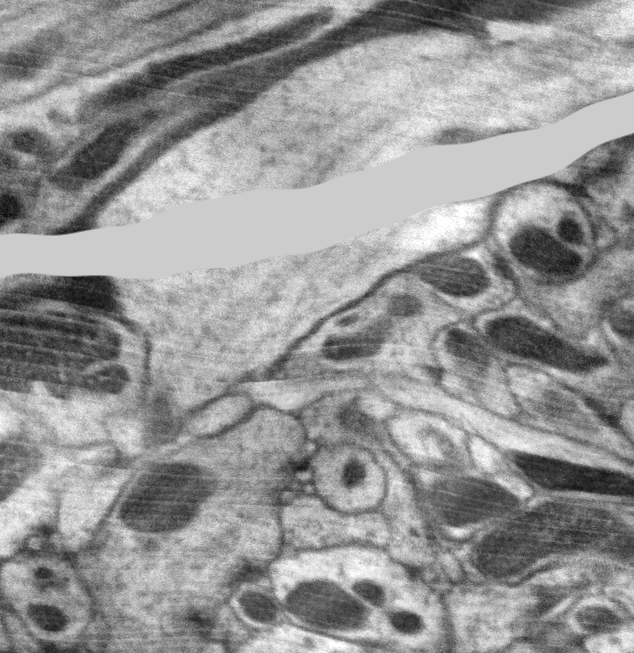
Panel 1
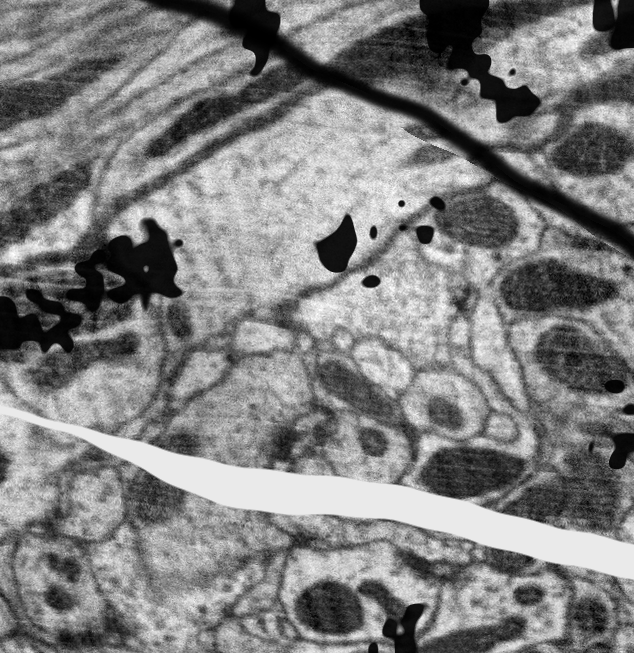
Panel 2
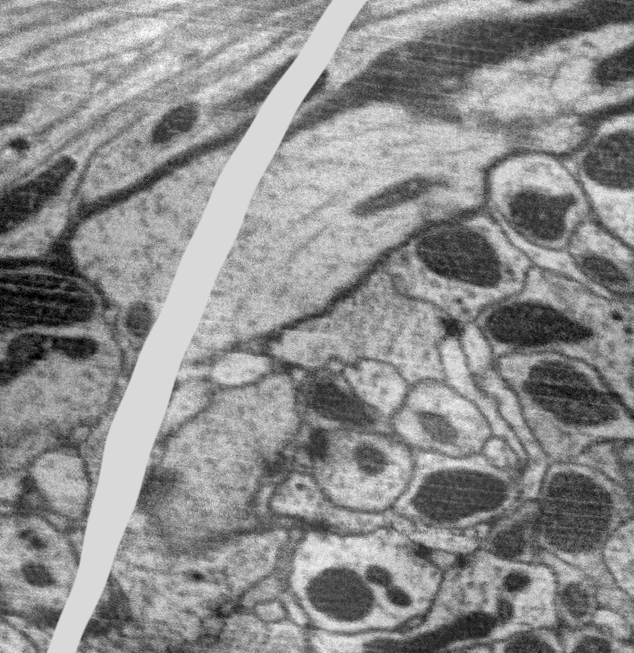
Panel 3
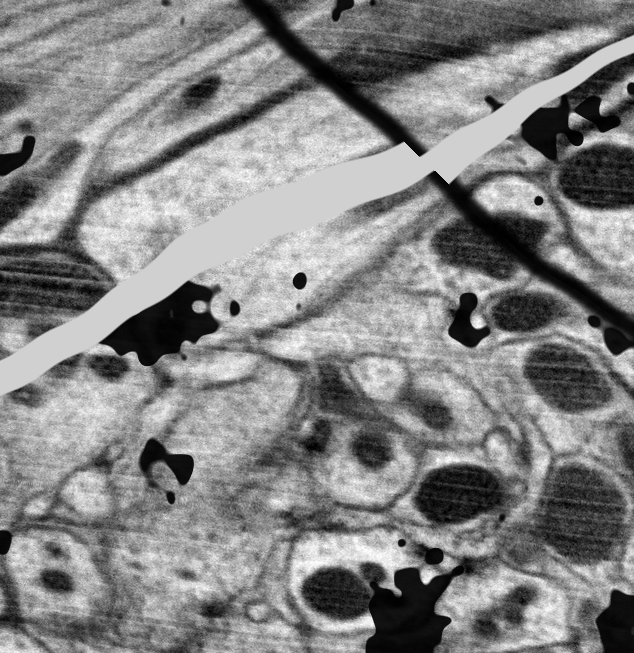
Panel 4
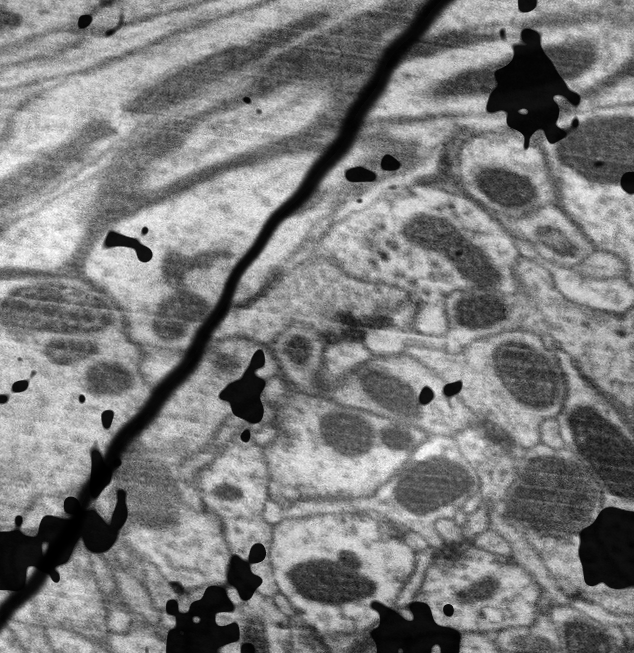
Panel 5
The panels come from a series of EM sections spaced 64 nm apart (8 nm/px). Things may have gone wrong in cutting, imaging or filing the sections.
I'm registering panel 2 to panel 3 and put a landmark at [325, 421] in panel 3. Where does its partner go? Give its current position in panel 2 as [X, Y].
[331, 398]

